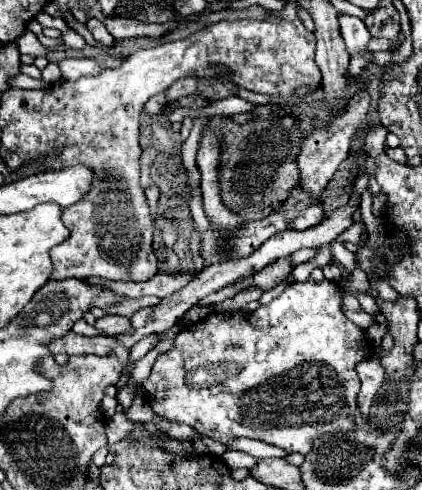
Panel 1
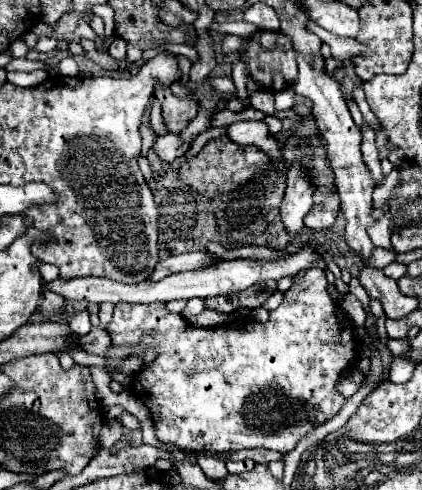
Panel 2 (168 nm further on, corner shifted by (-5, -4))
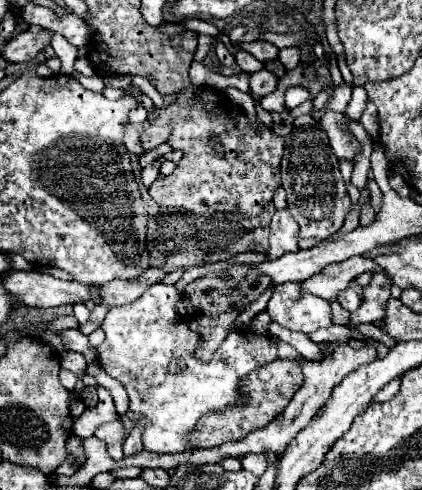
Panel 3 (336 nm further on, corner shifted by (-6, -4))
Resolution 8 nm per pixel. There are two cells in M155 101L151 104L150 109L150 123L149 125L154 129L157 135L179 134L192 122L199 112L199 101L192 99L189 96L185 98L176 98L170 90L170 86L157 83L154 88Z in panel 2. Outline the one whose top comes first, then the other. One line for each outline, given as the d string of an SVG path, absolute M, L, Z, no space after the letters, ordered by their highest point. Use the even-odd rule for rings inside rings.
M158 82L154 88L154 97L161 103L163 125L169 134L179 134L198 115L199 101L189 96L176 98L170 86Z
M158 100L151 104L149 125L157 135L166 135L167 129L163 125L162 106L161 103L158 103Z

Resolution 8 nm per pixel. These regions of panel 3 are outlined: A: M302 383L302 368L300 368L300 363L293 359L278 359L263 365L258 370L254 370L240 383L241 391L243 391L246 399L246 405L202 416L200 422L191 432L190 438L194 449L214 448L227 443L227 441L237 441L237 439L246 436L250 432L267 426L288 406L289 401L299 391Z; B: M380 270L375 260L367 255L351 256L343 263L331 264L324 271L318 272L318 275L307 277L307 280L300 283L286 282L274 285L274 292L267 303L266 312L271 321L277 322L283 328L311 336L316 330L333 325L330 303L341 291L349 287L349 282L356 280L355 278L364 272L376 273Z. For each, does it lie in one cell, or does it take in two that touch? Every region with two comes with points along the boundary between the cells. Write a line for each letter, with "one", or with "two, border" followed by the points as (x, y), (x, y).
A: one
B: two, border (300, 283), (299, 287), (305, 293), (318, 295), (330, 302)

